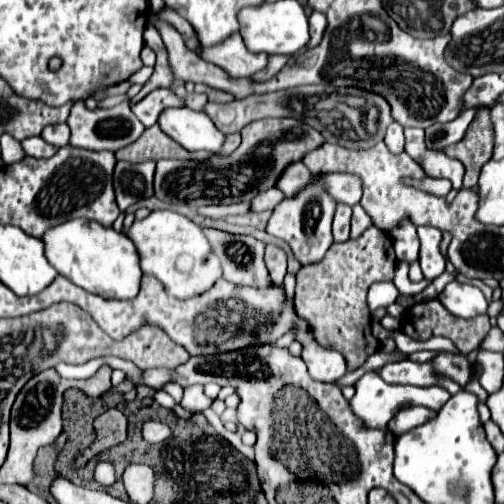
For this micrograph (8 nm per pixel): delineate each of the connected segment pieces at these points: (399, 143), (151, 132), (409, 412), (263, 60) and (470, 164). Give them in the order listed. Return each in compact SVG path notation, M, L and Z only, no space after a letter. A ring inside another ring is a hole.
M393 121L385 131L385 145L389 147L391 153L401 153L403 151L403 143L405 143L403 127L401 127L401 123Z
M159 125L145 129L143 135L135 143L131 143L115 153L117 159L125 159L125 161L133 161L133 163L147 161L147 159L151 159L151 161L159 161L159 159L205 159L209 155L211 153L201 153L201 151L189 153L179 143L175 143L169 135L165 135Z
M411 405L409 409L401 409L391 421L389 421L389 429L395 435L403 435L413 427L423 425L425 421L429 421L429 417L433 417L435 411L427 409L427 407L419 407L419 405Z
M233 33L225 43L201 49L201 57L225 69L231 77L251 77L267 67L267 53L251 53L239 33Z
M477 107L477 117L471 121L465 137L457 145L451 145L451 149L445 149L445 153L465 165L465 187L477 187L481 167L493 155L491 109Z

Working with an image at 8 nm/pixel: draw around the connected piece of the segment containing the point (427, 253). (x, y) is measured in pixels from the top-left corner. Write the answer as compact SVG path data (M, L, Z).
M421 227L417 229L419 241L421 241L421 251L419 251L419 263L423 269L423 275L427 281L433 281L441 273L445 273L445 257L441 253L441 231L433 227Z

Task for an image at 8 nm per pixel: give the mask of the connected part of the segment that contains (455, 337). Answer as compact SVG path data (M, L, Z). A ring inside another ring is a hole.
M433 299L425 301L423 305L415 305L411 309L411 331L405 333L419 341L441 335L451 339L461 353L471 353L481 345L489 329L491 325L487 315L473 319L459 319L449 315L449 311L437 299Z

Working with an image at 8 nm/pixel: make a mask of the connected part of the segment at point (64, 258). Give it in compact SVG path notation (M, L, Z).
M67 221L57 229L49 229L43 237L45 241L45 255L49 263L59 271L59 275L67 277L71 283L83 287L89 293L95 293L103 299L135 299L141 289L141 255L133 241L125 233L117 233L111 227L105 229L103 225L93 225L93 221Z

